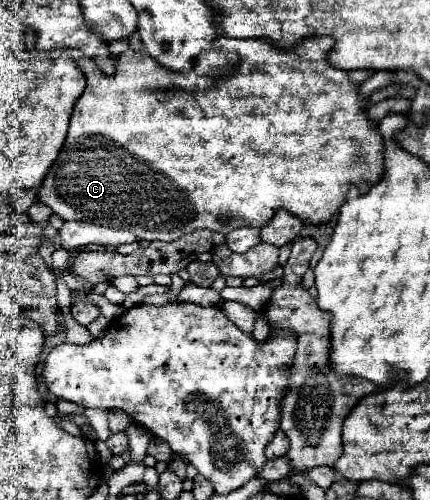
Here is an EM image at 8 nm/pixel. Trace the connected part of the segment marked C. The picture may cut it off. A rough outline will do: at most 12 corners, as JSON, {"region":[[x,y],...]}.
{"region":[[253,39],[187,93],[87,87],[37,191],[175,241],[323,223],[383,175],[333,39]]}

